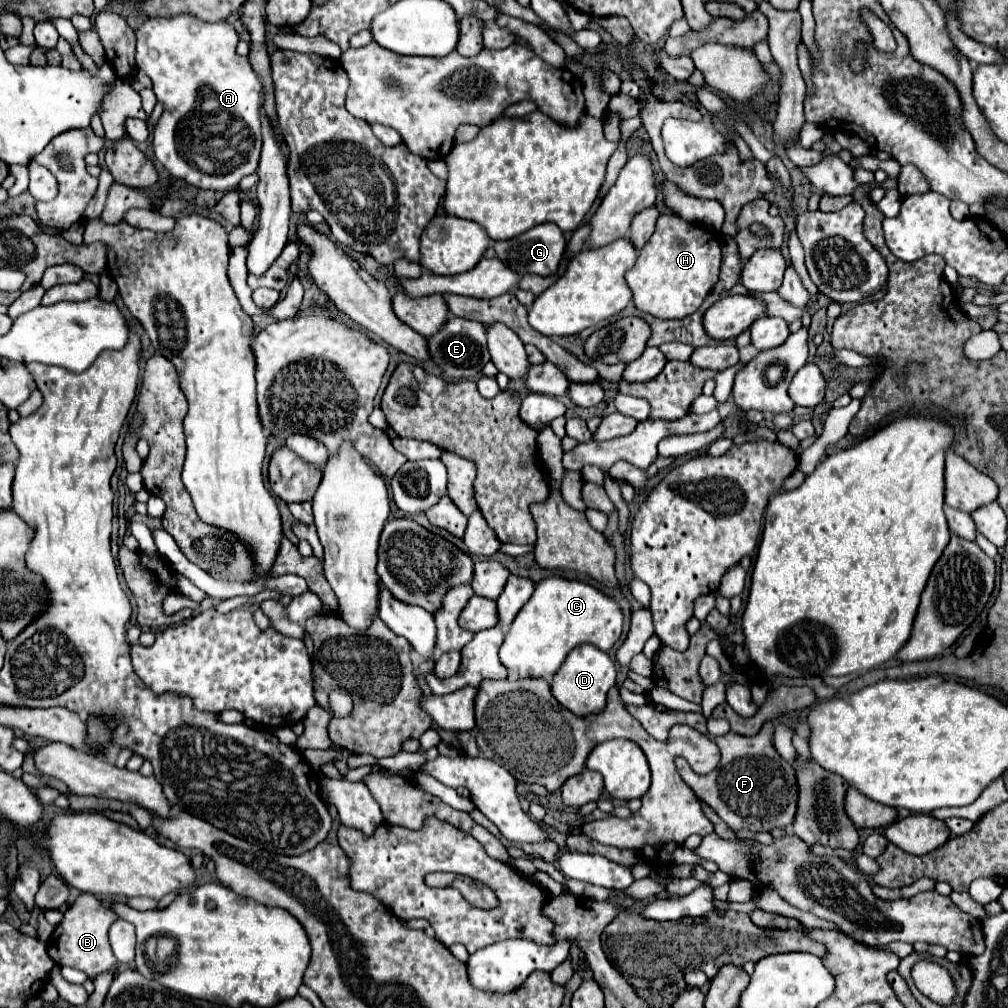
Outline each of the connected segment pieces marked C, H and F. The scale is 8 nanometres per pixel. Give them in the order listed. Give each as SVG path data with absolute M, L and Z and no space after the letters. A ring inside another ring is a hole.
M550 576L536 584L532 598L510 624L510 630L500 646L500 662L508 670L518 672L520 678L550 678L576 646L592 644L606 652L620 634L622 612L616 600L608 598L590 584Z
M662 214L656 222L656 230L648 244L640 250L638 260L634 268L626 272L626 282L632 290L634 296L634 306L650 316L662 318L662 320L680 320L684 316L690 316L700 308L704 302L706 294L714 288L718 280L718 270L720 270L720 242L716 240L716 234L704 226L688 224L676 214Z
M766 722L756 736L740 736L728 732L728 736L714 736L714 742L720 746L722 760L720 766L706 774L698 776L690 770L688 762L678 757L675 765L682 776L682 780L694 790L694 794L710 804L714 812L734 830L740 832L750 830L756 832L770 832L774 828L788 828L794 822L798 810L798 782L794 766L788 764L782 756L778 760L778 752L774 748L774 724ZM720 776L720 788L718 788Z

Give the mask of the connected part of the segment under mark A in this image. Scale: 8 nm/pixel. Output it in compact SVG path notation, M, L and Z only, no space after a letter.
M194 16L174 18L150 18L136 30L136 66L144 70L152 80L152 90L158 102L164 104L164 112L158 118L154 136L154 156L164 168L180 180L204 190L228 192L238 188L242 176L254 174L262 150L262 84L252 72L248 58L236 54L238 34L234 26L226 22L202 22Z

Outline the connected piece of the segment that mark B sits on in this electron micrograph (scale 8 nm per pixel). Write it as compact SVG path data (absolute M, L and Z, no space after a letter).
M80 894L76 902L64 912L64 920L60 926L54 928L50 940L48 940L48 954L58 966L70 966L76 970L82 970L88 974L88 978L94 978L100 972L110 970L116 964L116 958L112 954L110 942L108 942L108 930L112 922L116 922L118 916L102 904L92 894Z

